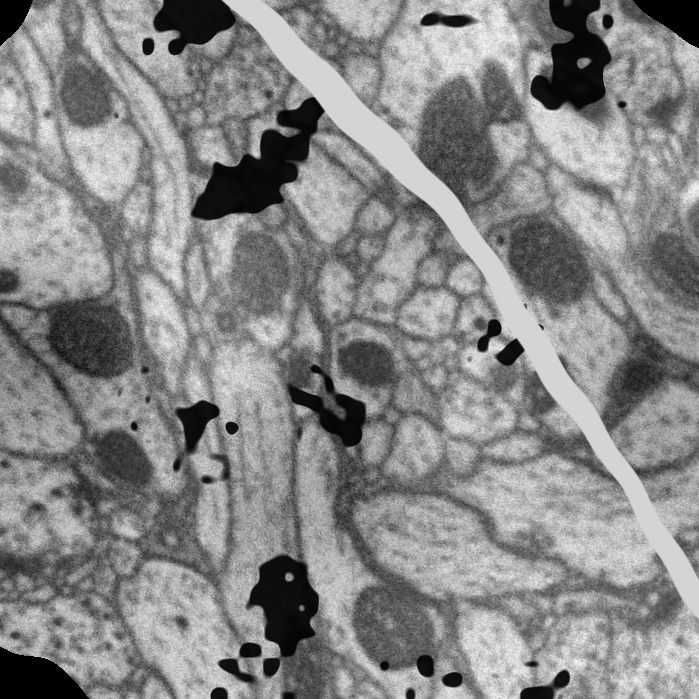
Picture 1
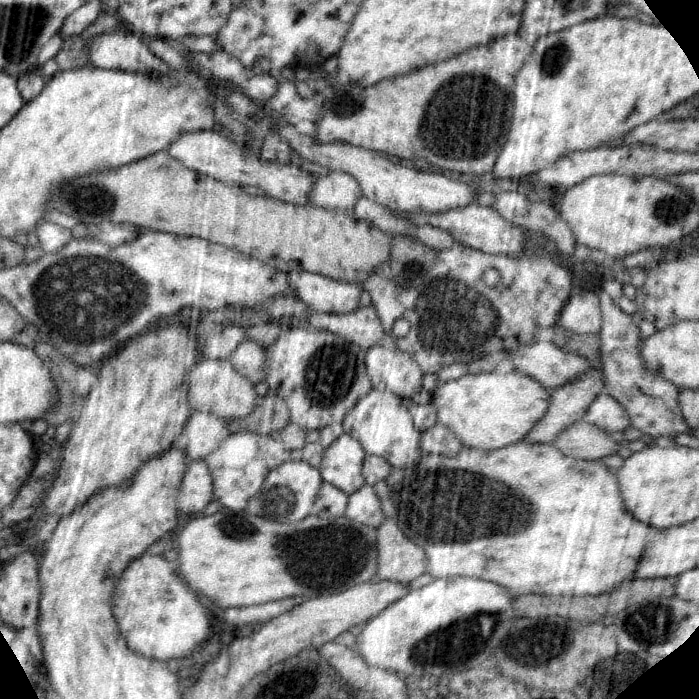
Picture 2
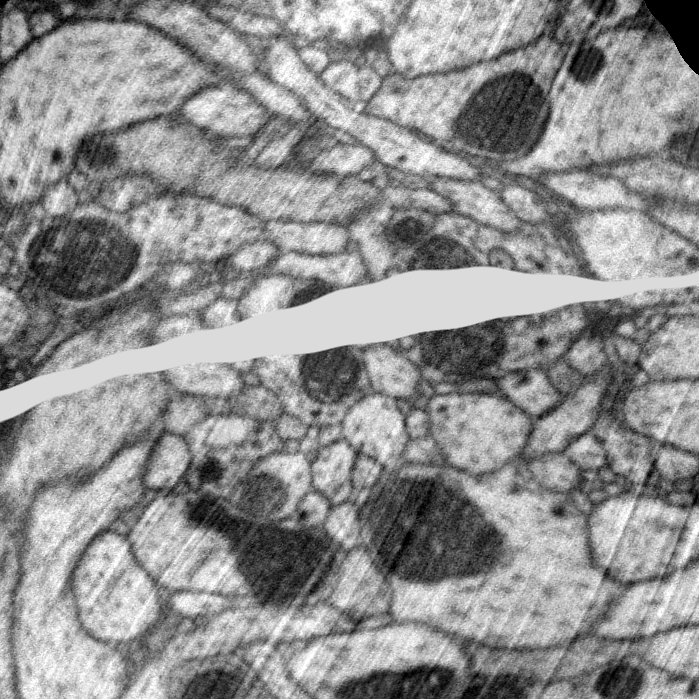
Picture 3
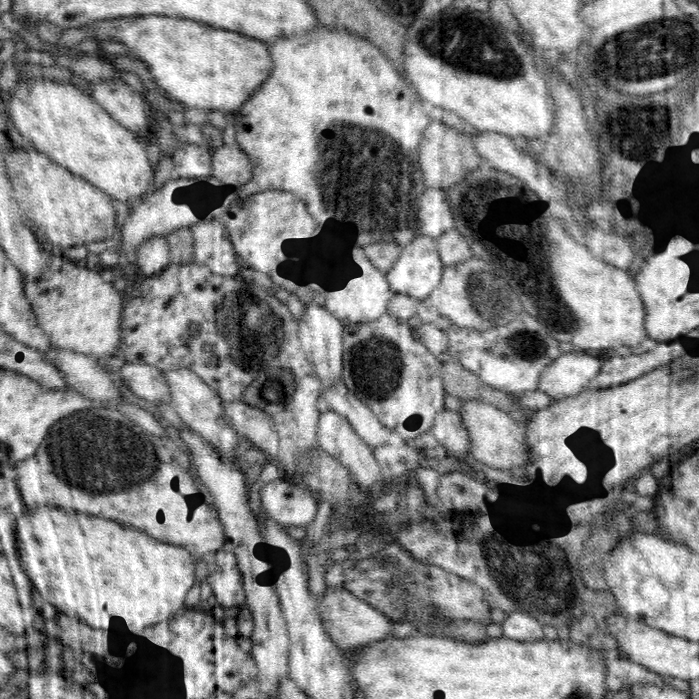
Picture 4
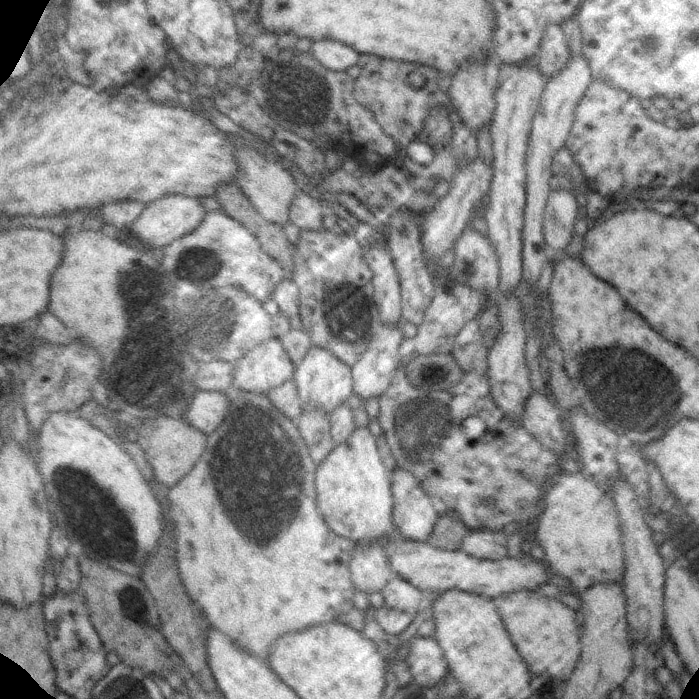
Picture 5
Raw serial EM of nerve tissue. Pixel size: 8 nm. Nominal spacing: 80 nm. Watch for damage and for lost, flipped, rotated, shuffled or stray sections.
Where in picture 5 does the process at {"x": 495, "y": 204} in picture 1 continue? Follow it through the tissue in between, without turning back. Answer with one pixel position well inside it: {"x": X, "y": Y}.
{"x": 171, "y": 444}

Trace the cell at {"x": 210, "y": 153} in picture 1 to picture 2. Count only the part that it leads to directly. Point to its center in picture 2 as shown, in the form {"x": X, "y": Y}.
{"x": 582, "y": 313}

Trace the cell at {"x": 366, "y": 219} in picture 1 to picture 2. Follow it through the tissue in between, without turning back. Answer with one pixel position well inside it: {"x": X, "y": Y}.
{"x": 437, "y": 439}

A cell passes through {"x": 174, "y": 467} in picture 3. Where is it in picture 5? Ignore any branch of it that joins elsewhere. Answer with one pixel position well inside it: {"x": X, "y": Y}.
{"x": 162, "y": 221}

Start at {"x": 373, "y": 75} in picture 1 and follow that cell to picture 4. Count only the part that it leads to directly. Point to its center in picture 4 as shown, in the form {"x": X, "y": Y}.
{"x": 230, "y": 166}

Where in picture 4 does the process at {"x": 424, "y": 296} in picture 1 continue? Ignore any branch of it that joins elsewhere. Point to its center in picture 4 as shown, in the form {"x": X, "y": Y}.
{"x": 415, "y": 276}

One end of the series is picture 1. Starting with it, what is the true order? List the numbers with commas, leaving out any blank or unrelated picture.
1, 2, 3, 4, 5

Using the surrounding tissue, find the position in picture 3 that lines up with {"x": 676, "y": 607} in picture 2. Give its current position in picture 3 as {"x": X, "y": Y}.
{"x": 655, "y": 673}

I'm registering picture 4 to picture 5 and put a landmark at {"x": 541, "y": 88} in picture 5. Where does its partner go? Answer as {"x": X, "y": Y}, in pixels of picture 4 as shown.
{"x": 296, "y": 674}

